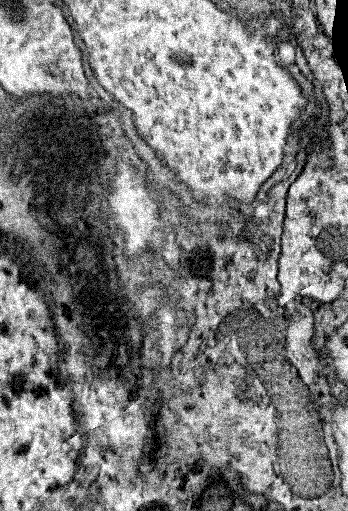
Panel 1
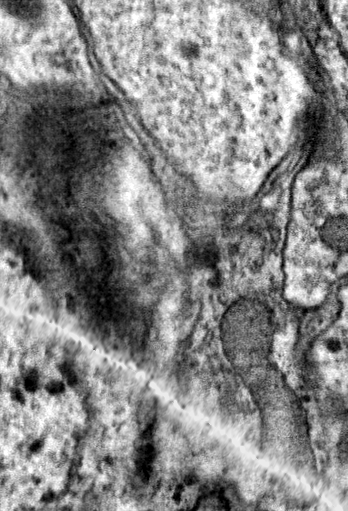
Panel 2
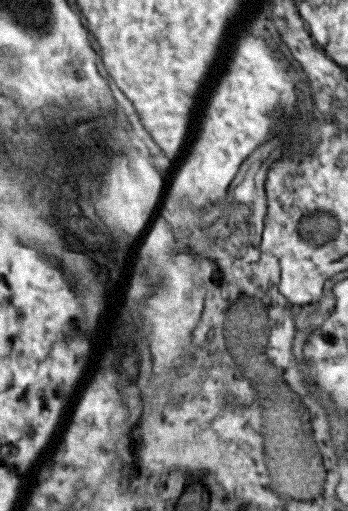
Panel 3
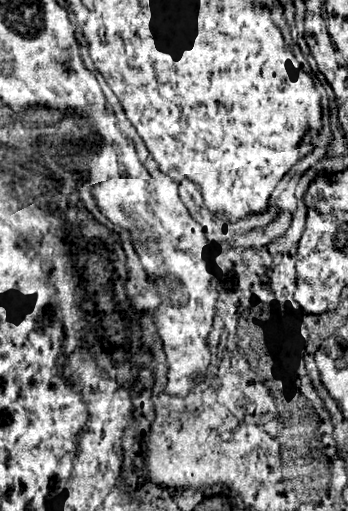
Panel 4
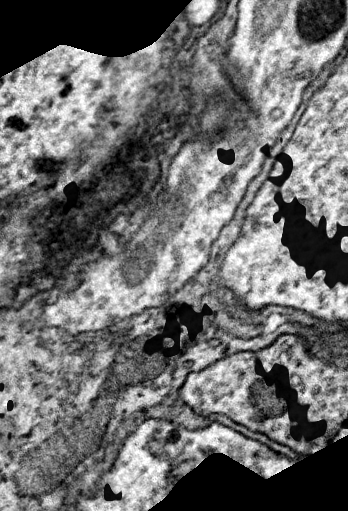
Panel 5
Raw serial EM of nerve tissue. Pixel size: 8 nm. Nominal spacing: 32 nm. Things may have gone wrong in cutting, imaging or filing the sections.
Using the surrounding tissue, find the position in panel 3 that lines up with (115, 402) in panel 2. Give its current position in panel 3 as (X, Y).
(101, 390)

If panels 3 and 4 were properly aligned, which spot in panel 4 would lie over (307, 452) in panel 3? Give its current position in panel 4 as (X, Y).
(315, 454)

